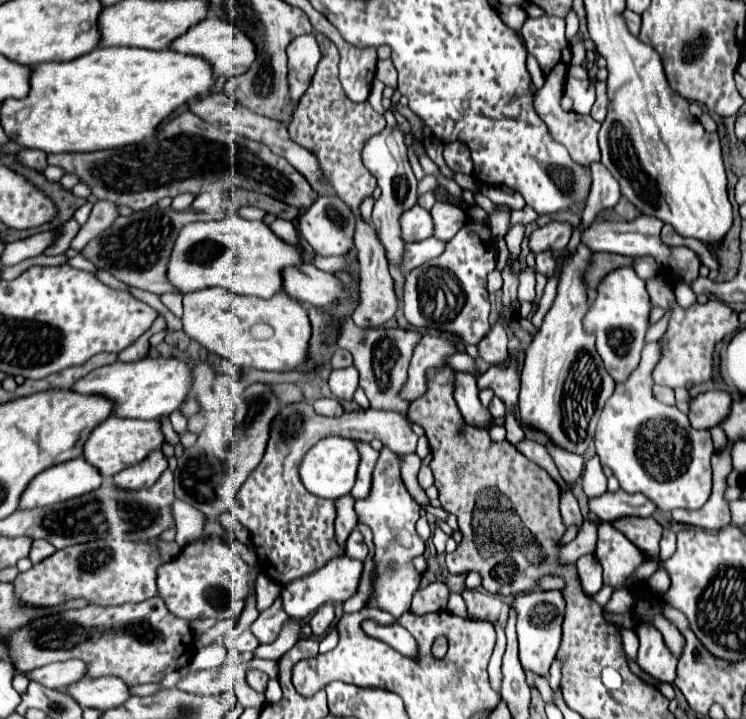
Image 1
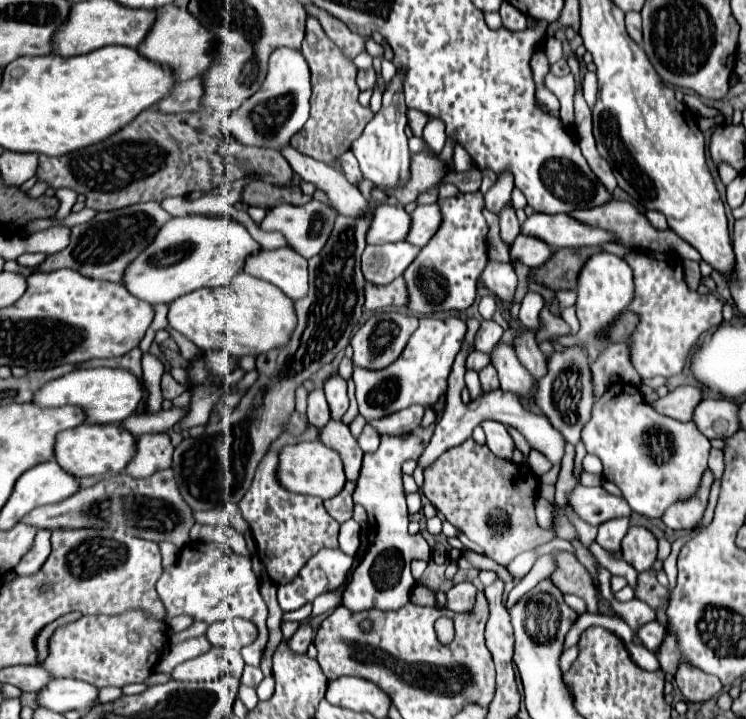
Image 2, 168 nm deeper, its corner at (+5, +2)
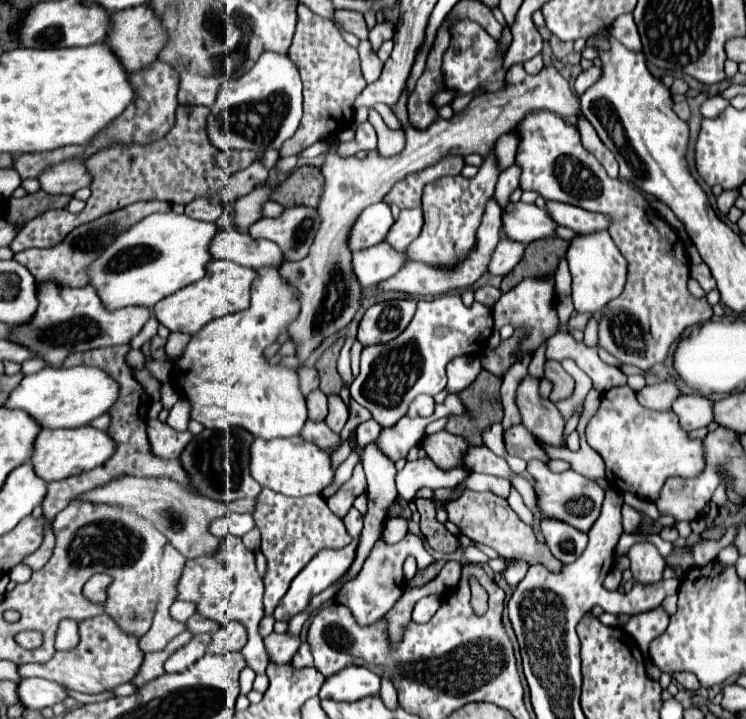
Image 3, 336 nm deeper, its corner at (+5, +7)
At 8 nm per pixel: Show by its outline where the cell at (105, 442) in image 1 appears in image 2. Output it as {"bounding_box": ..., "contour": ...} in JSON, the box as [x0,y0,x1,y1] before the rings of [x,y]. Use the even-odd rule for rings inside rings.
{"bounding_box":[55,424,137,478],"contour":[[[121,424],[115,426],[75,426],[71,430],[65,430],[57,436],[57,444],[55,444],[55,460],[59,462],[59,466],[63,470],[67,470],[69,474],[83,478],[83,476],[103,476],[103,474],[117,474],[123,472],[129,462],[135,456],[135,444],[137,438],[121,428]]]}

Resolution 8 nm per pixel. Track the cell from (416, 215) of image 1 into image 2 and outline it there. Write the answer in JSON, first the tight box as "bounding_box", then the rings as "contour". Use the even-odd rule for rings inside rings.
{"bounding_box":[367,204,411,244],"contour":[[[381,204],[375,208],[373,222],[367,232],[367,244],[387,244],[407,238],[411,216],[397,204]]]}

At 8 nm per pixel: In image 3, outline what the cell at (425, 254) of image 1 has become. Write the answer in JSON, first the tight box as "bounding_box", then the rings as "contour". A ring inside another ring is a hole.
{"bounding_box":[353,243,405,287],"contour":[[[379,243],[353,253],[353,273],[359,285],[373,287],[393,277],[405,263],[405,253],[391,249],[387,243]]]}

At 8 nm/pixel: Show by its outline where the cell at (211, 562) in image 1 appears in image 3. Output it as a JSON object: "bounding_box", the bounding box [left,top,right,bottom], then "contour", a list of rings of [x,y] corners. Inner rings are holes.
{"bounding_box":[177,535,267,675],"contour":[[[227,535],[221,543],[219,553],[213,557],[199,557],[187,561],[177,591],[177,599],[199,603],[197,611],[203,617],[211,621],[221,621],[223,625],[229,621],[241,623],[247,631],[247,645],[241,649],[241,653],[245,655],[247,665],[257,675],[265,673],[267,653],[263,647],[263,637],[257,633],[259,621],[263,619],[263,581],[255,567],[255,555],[245,549],[239,537]]]}

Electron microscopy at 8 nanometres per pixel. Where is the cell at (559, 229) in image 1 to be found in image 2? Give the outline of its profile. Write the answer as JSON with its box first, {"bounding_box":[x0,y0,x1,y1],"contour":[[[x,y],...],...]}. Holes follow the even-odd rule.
{"bounding_box":[511,234,553,268],"contour":[[[519,234],[517,240],[511,246],[511,260],[519,260],[529,268],[543,266],[547,258],[551,258],[553,248],[545,242],[539,242],[539,238],[531,238],[527,234]]]}

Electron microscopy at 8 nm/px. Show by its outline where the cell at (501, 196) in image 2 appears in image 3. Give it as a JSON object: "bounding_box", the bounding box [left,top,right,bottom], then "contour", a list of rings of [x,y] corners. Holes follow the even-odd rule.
{"bounding_box":[495,131,519,169],"contour":[[[509,131],[503,137],[499,137],[499,141],[495,143],[495,155],[499,159],[499,167],[507,169],[507,165],[511,165],[515,161],[515,149],[519,145],[519,133]]]}

